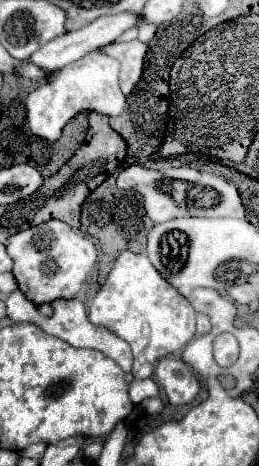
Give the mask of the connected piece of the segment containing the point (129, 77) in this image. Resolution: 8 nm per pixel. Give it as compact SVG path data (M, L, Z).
M127 42L127 44L109 44L103 48L105 54L117 58L125 70L119 74L119 86L123 94L131 94L137 82L143 78L143 58L147 52L147 44L143 42Z

